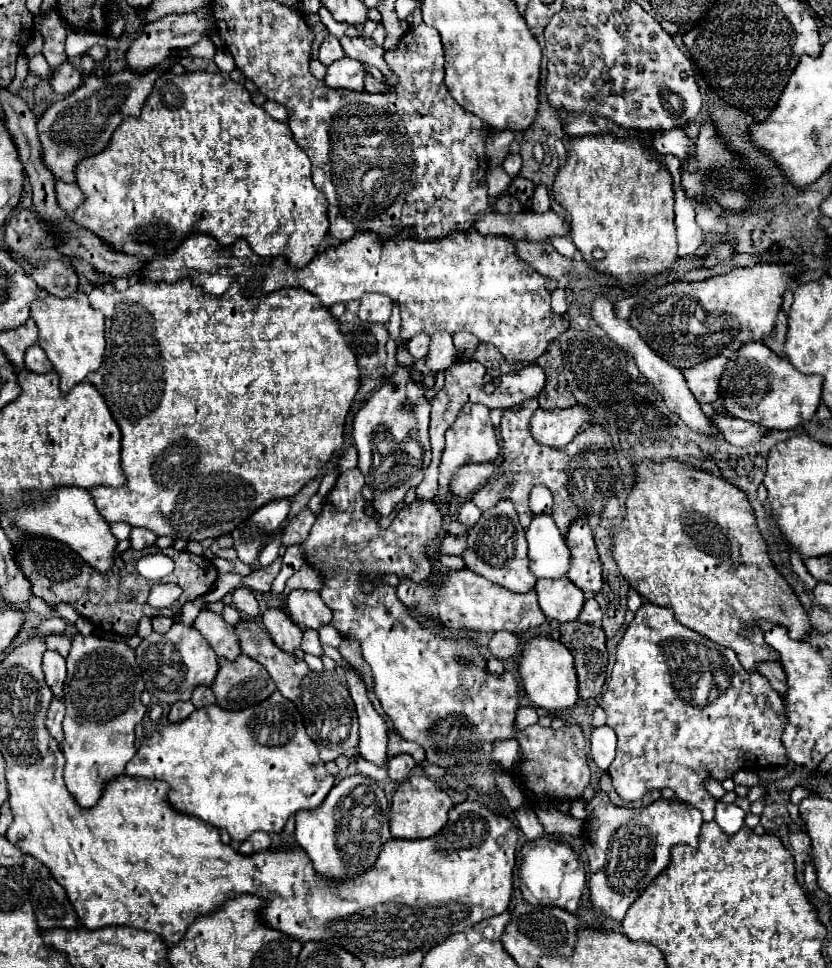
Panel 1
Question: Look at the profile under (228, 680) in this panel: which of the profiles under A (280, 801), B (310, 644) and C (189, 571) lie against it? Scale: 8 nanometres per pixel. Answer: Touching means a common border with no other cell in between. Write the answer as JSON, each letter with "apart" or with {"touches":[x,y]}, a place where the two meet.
{"A":{"touches":[246,707]},"B":"apart","C":"apart"}

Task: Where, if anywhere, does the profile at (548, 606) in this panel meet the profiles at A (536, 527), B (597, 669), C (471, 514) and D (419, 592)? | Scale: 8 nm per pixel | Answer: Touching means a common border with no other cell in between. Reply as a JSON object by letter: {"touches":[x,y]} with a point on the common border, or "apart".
{"A":{"touches":[551,578]},"B":{"touches":[569,620]},"C":"apart","D":{"touches":[539,604]}}

